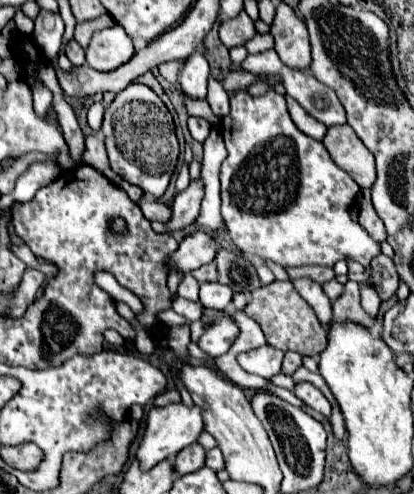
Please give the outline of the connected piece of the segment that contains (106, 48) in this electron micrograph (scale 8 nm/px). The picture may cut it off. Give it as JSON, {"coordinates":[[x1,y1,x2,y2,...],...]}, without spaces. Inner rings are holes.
{"coordinates":[[118,24,96,32,86,48,86,62,94,70,102,70,102,72,110,72,122,66,132,56,134,56,132,40]]}

